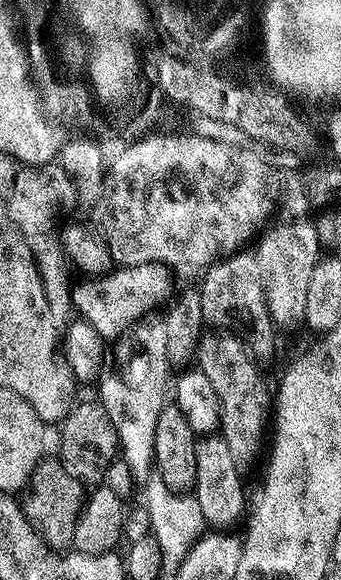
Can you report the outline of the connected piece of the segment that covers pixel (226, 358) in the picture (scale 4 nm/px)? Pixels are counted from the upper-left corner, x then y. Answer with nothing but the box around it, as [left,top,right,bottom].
[195,331,270,467]

